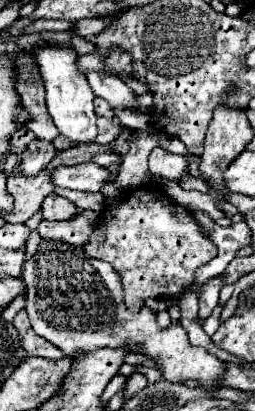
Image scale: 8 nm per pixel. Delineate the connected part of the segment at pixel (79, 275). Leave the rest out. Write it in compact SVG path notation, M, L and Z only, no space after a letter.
M42 239L36 253L24 263L24 271L22 271L22 279L26 283L28 289L28 297L74 297L72 305L64 305L66 309L62 309L62 305L40 305L34 301L42 301L42 299L30 299L30 307L28 307L28 317L30 323L34 327L34 331L38 335L42 335L44 339L48 339L50 343L54 343L58 349L62 349L68 357L78 355L80 351L96 351L102 347L110 347L110 349L118 349L118 347L128 347L132 353L140 353L144 357L148 357L150 361L154 361L160 367L160 373L166 381L170 383L186 383L188 379L198 381L198 387L204 387L206 391L214 391L220 385L222 375L226 373L226 363L220 361L216 355L208 353L202 347L194 347L190 345L188 333L180 323L170 323L166 329L160 329L156 323L156 313L150 311L148 307L142 307L140 311L130 311L124 305L124 291L122 291L122 279L118 277L118 271L112 269L110 263L106 261L98 261L92 259L82 247L76 245L68 245L62 241L48 241Z

